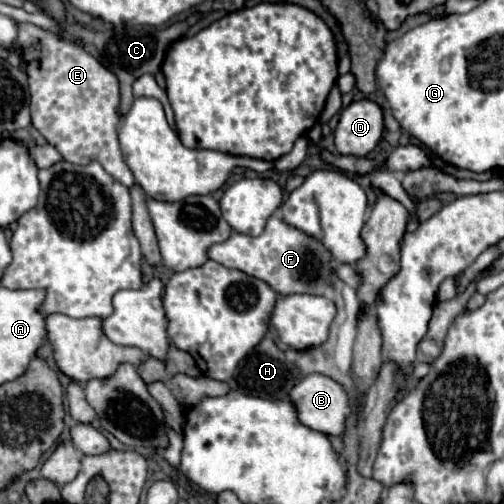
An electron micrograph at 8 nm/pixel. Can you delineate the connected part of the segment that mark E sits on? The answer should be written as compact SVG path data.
M31 23L19 25L15 49L21 51L23 67L29 75L33 127L37 127L37 131L61 153L65 161L77 165L97 161L109 175L131 189L135 185L135 179L121 157L117 141L117 127L121 123L121 117L117 115L117 77L83 47L67 43L53 31L49 33Z

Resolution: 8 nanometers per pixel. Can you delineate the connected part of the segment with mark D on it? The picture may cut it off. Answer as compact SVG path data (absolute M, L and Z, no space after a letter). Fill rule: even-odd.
M359 99L341 111L335 127L335 149L341 155L363 157L375 149L383 131L383 111L375 101Z

